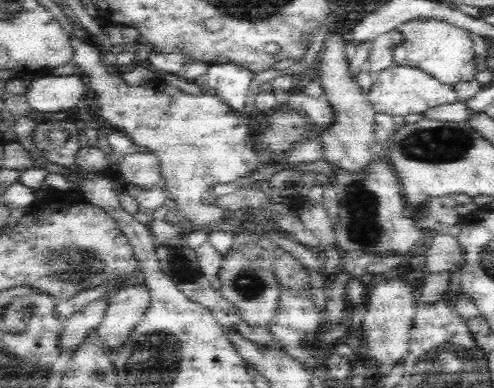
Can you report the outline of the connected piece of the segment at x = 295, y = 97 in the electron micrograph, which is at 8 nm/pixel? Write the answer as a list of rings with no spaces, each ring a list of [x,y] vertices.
[[[296,90],[291,93],[290,98],[284,100],[284,105],[288,106],[288,109],[306,113],[306,117],[317,126],[318,131],[322,131],[322,128],[328,128],[334,123],[334,110],[325,95],[311,98]]]

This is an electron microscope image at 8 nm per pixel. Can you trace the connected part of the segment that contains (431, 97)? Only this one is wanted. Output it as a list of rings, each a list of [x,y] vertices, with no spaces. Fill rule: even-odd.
[[[396,64],[376,74],[376,82],[371,88],[368,101],[376,113],[392,116],[423,114],[427,110],[458,102],[454,85],[440,83],[432,75],[416,67],[398,66]]]

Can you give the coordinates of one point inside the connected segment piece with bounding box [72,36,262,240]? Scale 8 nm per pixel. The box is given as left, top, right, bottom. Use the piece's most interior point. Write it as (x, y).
(200, 141)

